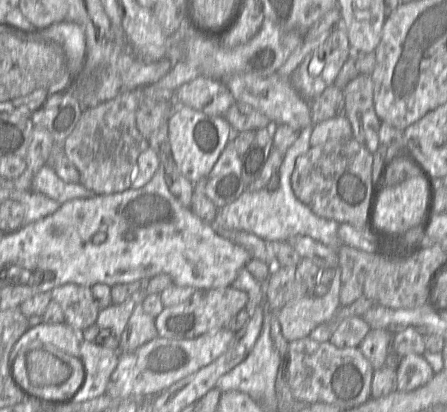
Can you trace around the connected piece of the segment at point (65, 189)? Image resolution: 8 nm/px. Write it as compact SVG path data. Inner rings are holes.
M44 165L32 180L32 190L63 204L76 198L89 198L95 194L81 184L61 180L49 165Z

